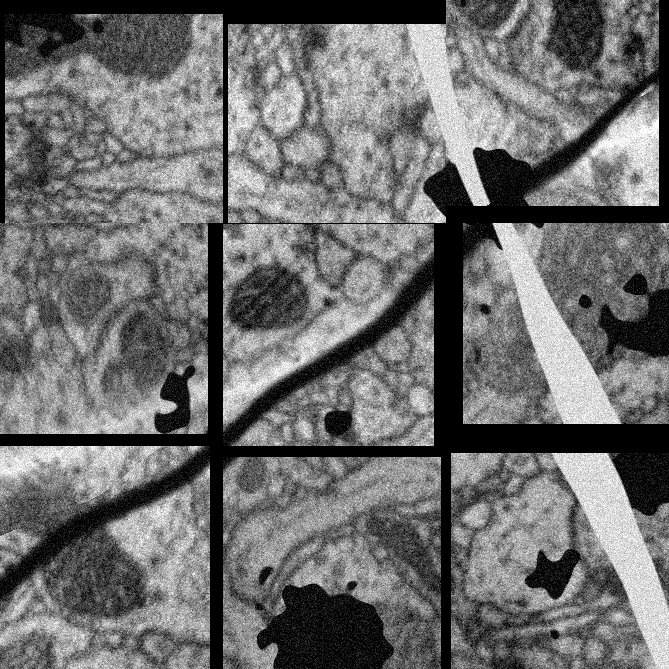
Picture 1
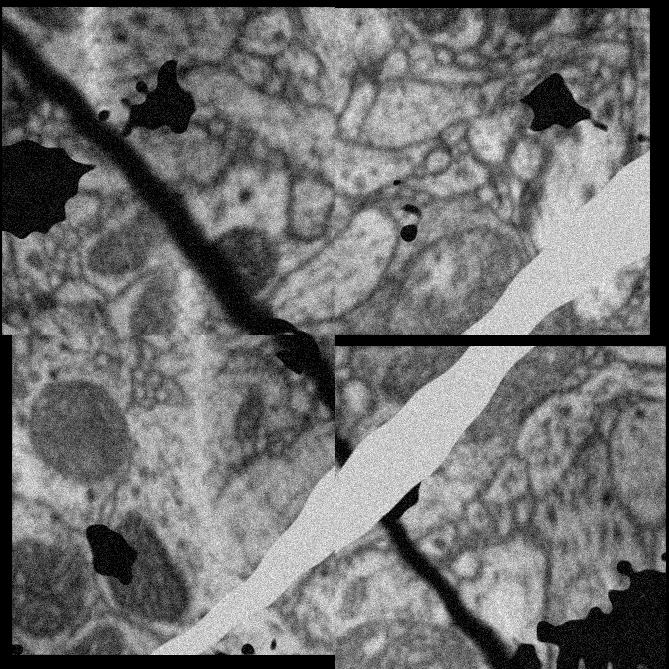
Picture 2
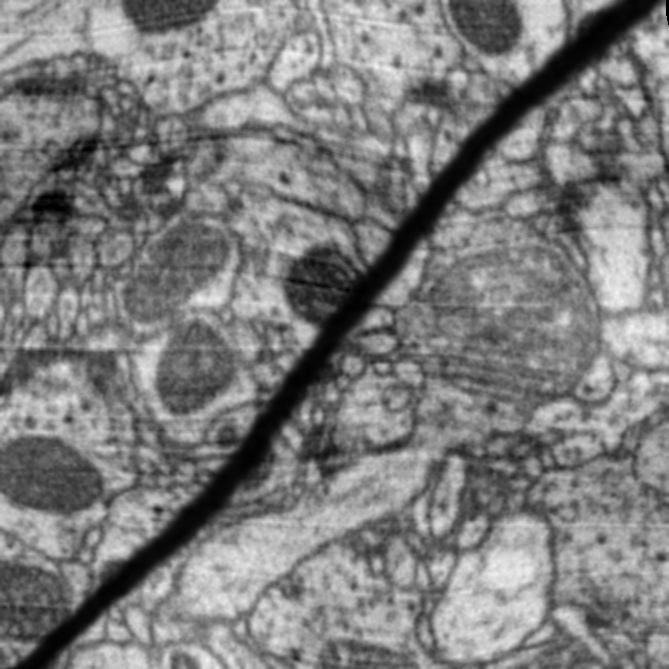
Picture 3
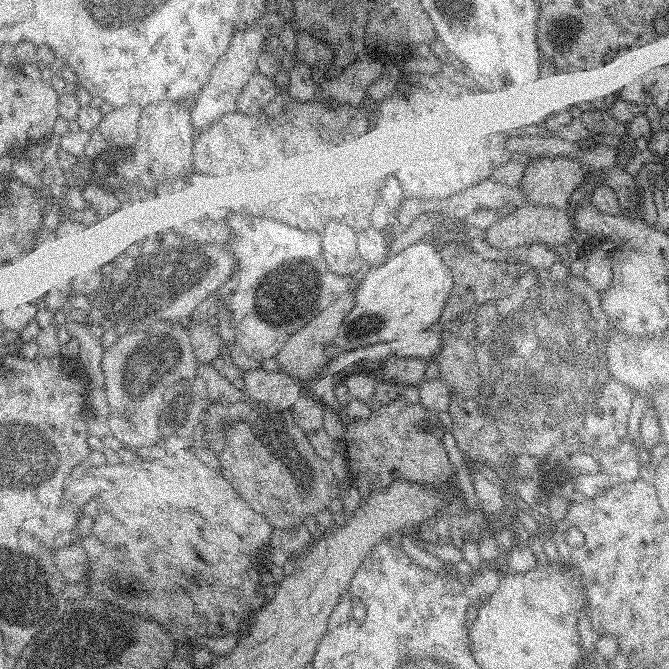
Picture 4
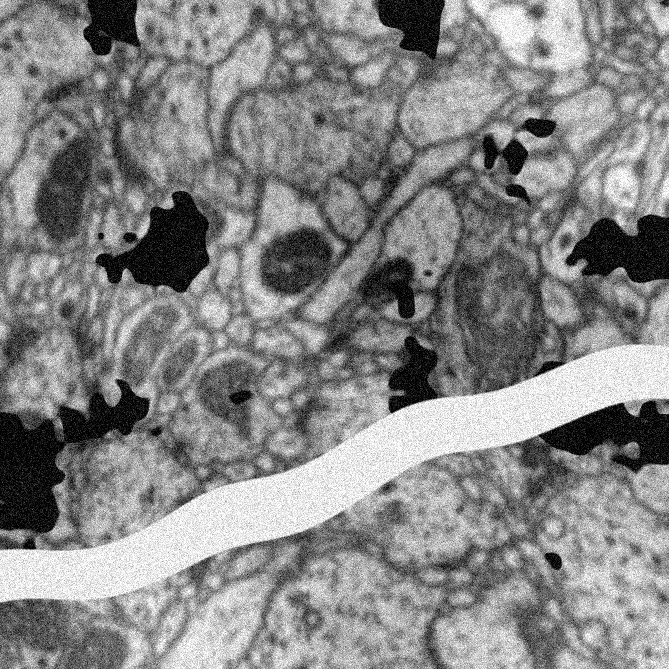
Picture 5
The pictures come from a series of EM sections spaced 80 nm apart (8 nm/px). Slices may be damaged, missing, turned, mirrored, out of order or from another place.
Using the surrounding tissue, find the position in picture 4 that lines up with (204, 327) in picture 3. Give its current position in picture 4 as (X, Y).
(167, 329)

